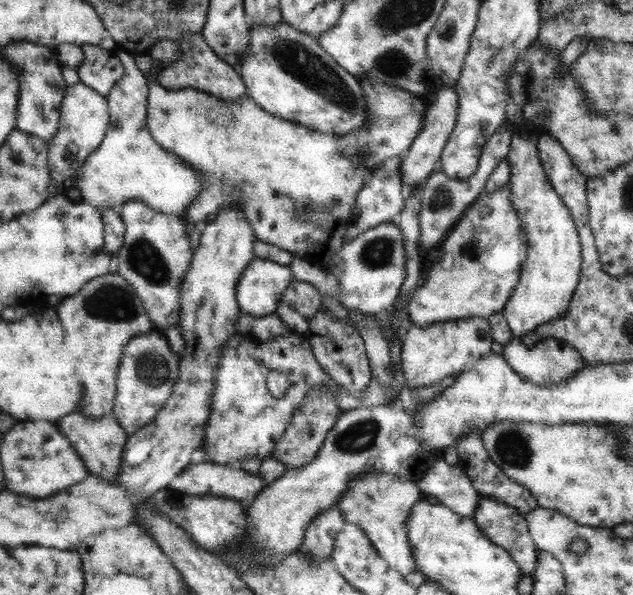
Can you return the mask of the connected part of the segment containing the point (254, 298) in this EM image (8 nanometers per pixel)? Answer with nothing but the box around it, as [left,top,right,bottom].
[237,258,293,317]

